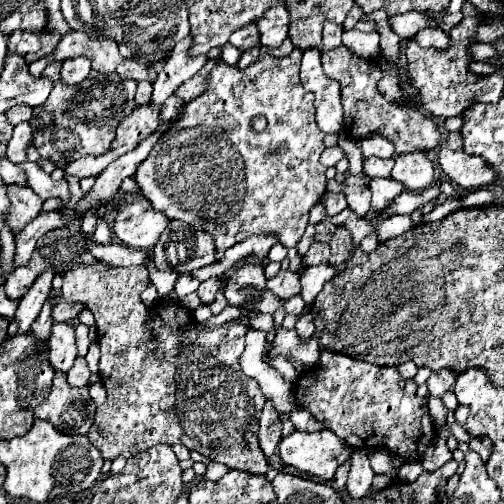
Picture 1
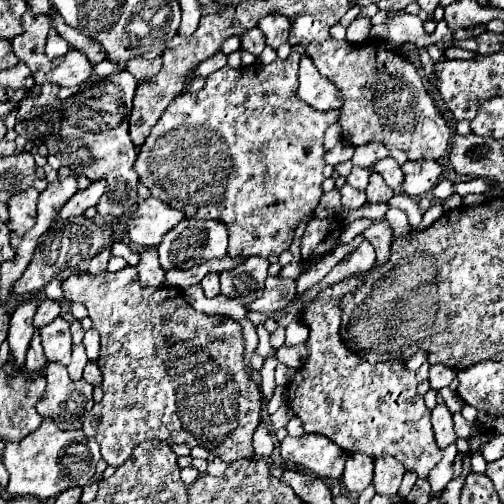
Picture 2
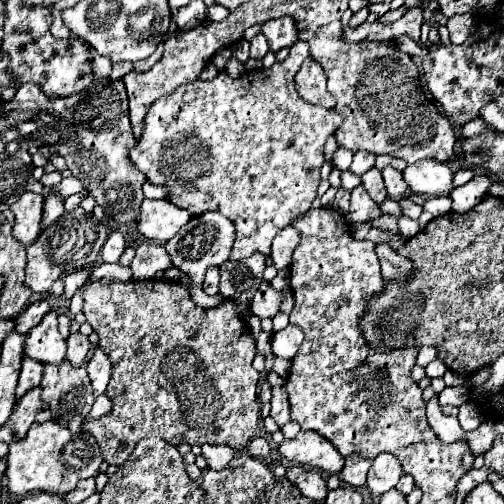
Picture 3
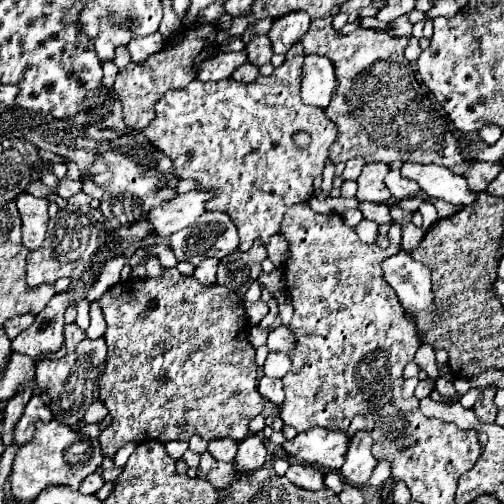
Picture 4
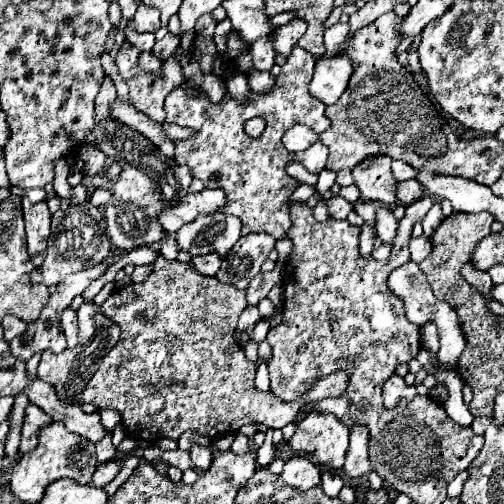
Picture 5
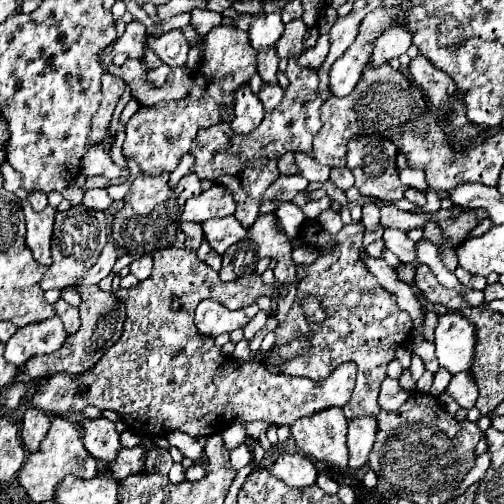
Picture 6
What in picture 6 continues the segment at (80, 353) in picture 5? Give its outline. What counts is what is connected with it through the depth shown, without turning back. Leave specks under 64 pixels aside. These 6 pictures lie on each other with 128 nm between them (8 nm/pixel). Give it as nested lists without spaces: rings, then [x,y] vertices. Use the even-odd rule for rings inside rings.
[[[80,286],[80,318],[82,318],[82,326],[74,336],[68,336],[64,342],[64,348],[60,348],[60,352],[54,354],[44,354],[44,356],[34,356],[32,360],[28,360],[28,364],[24,366],[24,374],[30,376],[30,380],[38,382],[44,378],[50,378],[54,374],[70,374],[70,376],[78,376],[86,370],[90,370],[100,358],[102,354],[114,346],[118,342],[118,338],[122,336],[124,330],[124,320],[126,320],[126,312],[124,312],[124,304],[116,300],[116,296],[112,292],[104,292],[98,286]]]

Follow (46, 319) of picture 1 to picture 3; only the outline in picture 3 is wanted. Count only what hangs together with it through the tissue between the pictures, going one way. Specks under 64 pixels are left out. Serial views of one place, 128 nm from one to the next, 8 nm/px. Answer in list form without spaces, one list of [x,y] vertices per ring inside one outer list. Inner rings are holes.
[[[24,358],[18,388],[16,388],[16,398],[24,396],[30,388],[36,388],[40,384],[40,380],[42,380],[42,372],[44,372],[44,364],[40,364],[40,362],[32,360],[32,358]]]

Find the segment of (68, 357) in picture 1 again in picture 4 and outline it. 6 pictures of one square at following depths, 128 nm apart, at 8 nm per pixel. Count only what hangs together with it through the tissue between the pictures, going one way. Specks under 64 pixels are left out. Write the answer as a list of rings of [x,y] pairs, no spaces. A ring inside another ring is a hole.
[[[66,290],[56,294],[46,308],[34,318],[32,326],[26,328],[12,340],[12,350],[18,354],[26,354],[30,358],[38,358],[46,352],[58,352],[64,336],[64,312],[74,302],[74,292]]]

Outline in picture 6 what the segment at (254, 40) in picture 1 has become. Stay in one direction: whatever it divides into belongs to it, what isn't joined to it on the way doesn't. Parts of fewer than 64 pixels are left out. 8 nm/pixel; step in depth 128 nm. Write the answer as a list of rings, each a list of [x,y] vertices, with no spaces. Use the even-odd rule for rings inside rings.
[[[262,48],[256,56],[258,60],[258,74],[262,76],[264,82],[278,84],[276,74],[278,74],[278,54],[274,48]]]

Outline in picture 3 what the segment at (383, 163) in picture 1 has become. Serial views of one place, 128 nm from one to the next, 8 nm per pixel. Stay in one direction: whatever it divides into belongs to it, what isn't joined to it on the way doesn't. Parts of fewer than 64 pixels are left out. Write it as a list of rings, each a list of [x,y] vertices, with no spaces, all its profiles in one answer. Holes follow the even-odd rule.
[[[386,166],[382,170],[382,176],[384,176],[384,182],[386,182],[386,190],[388,190],[388,196],[392,200],[400,200],[402,196],[408,194],[408,186],[404,184],[404,178],[402,178],[402,172],[392,168],[392,166]]]

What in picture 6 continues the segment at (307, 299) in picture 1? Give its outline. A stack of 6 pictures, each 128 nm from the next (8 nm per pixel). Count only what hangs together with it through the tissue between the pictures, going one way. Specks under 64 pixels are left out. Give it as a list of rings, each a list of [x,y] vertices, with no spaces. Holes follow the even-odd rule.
[[[400,264],[400,266],[396,268],[396,278],[398,278],[400,282],[406,282],[408,286],[416,286],[414,276],[416,276],[416,268],[414,268],[412,264]],[[438,316],[434,344],[440,366],[446,368],[450,374],[470,370],[472,352],[476,346],[476,330],[468,320],[464,320],[464,316]]]

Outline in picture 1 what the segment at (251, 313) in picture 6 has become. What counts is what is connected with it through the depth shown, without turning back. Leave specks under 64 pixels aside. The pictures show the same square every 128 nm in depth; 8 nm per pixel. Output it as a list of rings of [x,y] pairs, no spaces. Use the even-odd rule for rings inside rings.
[[[280,270],[274,278],[266,282],[266,288],[278,298],[292,298],[300,294],[300,276],[290,270]]]

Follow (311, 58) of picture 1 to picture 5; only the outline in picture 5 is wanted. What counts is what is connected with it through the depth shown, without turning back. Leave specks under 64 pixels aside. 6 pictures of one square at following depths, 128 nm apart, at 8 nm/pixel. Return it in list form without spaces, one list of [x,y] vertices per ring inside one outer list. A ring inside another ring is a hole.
[[[344,56],[316,60],[314,76],[310,82],[312,98],[324,102],[326,106],[336,104],[344,94],[350,76],[352,76],[352,64]]]

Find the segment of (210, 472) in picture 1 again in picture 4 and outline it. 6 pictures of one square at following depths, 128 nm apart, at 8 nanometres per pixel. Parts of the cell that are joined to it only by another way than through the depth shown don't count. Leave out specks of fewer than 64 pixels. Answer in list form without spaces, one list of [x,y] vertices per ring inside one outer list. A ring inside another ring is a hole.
[[[222,438],[222,440],[210,440],[208,442],[208,452],[218,460],[218,462],[232,462],[236,452],[238,452],[238,444],[234,440]]]

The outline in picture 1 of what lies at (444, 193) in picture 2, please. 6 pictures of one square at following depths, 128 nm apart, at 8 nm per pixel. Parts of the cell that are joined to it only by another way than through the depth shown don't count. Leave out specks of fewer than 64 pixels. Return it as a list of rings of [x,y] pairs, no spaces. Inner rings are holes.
[[[432,186],[420,194],[412,194],[412,192],[402,192],[392,204],[390,208],[380,214],[382,218],[390,218],[394,214],[412,214],[414,210],[422,210],[422,206],[426,206],[432,198],[438,198],[440,196],[440,188],[438,186]]]

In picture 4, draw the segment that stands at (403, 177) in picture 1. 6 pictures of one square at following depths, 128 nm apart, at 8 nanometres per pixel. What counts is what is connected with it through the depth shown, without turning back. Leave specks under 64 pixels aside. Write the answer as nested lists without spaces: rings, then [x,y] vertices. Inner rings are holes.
[[[406,162],[400,168],[400,172],[404,178],[414,180],[428,198],[446,200],[454,206],[458,206],[458,204],[468,206],[468,204],[474,204],[474,200],[476,200],[476,194],[468,192],[466,178],[450,172],[444,166],[424,166],[424,164]]]

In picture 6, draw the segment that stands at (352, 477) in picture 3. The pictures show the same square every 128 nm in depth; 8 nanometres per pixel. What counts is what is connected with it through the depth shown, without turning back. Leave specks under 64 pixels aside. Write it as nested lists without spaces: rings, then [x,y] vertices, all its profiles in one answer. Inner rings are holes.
[[[372,416],[354,418],[348,424],[348,448],[350,448],[350,468],[362,468],[368,462],[376,436],[376,420]]]

